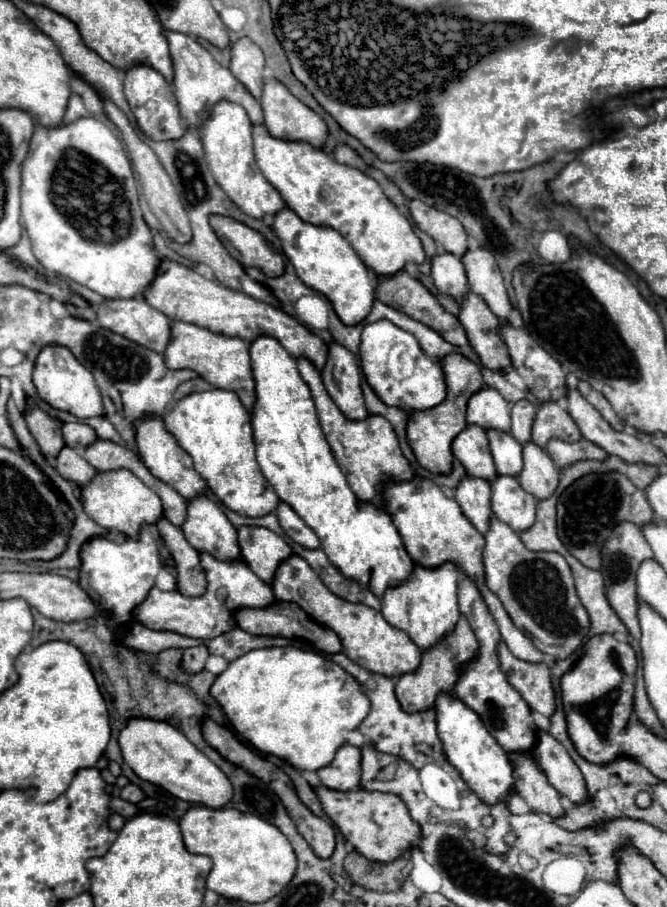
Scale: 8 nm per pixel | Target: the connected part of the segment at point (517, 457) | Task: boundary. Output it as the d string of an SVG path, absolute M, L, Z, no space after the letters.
M488 428L486 436L498 474L518 476L518 472L522 470L522 444L516 442L510 432L500 432L494 428Z

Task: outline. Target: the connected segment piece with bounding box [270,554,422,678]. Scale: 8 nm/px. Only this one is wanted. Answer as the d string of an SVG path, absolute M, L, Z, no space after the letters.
M292 554L290 558L286 558L284 562L280 562L274 580L272 580L272 590L276 600L286 600L286 602L296 602L298 606L302 606L306 610L306 614L310 618L314 618L316 622L332 628L344 648L344 654L354 660L356 664L364 666L370 672L378 672L390 678L398 678L406 672L414 672L414 668L418 668L420 660L422 660L422 650L410 640L410 636L404 630L398 630L394 626L390 626L384 616L366 606L366 604L352 604L346 602L342 598L338 598L336 594L332 594L322 580L314 574L314 570L308 566L306 560L302 560L300 556Z

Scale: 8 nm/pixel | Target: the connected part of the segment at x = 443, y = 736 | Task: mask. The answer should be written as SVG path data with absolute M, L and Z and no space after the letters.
M438 694L434 712L436 712L438 736L442 740L444 754L448 762L460 772L462 780L470 786L470 790L476 792L478 798L488 804L506 800L508 790L512 788L512 782L514 782L512 766L506 752L496 744L496 740L490 736L490 732L482 724L480 716L474 710L470 710L462 700L454 698L452 694Z

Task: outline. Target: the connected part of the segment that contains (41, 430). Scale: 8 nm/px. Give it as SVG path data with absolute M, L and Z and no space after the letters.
M26 398L24 418L26 418L26 424L28 424L30 434L36 438L36 442L42 448L42 452L56 456L62 450L62 446L64 446L60 422L56 422L44 410L40 410L36 406L34 398Z

